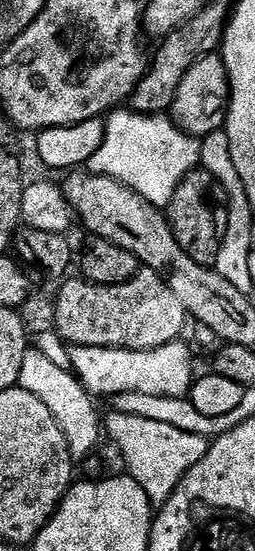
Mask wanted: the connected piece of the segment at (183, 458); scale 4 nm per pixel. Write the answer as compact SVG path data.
M114 410L108 411L107 416L107 432L111 435L113 443L119 447L119 452L123 455L123 464L126 475L132 476L137 482L137 486L141 486L141 490L145 490L145 494L149 494L152 505L162 506L165 502L169 502L169 498L173 494L173 490L177 490L177 486L181 482L181 478L185 478L185 474L189 470L193 470L193 466L197 466L197 462L201 462L201 458L205 458L209 447L208 437L201 434L185 434L185 430L177 430L173 426L165 426L162 422L152 422L149 418L136 418L134 414L121 414Z

